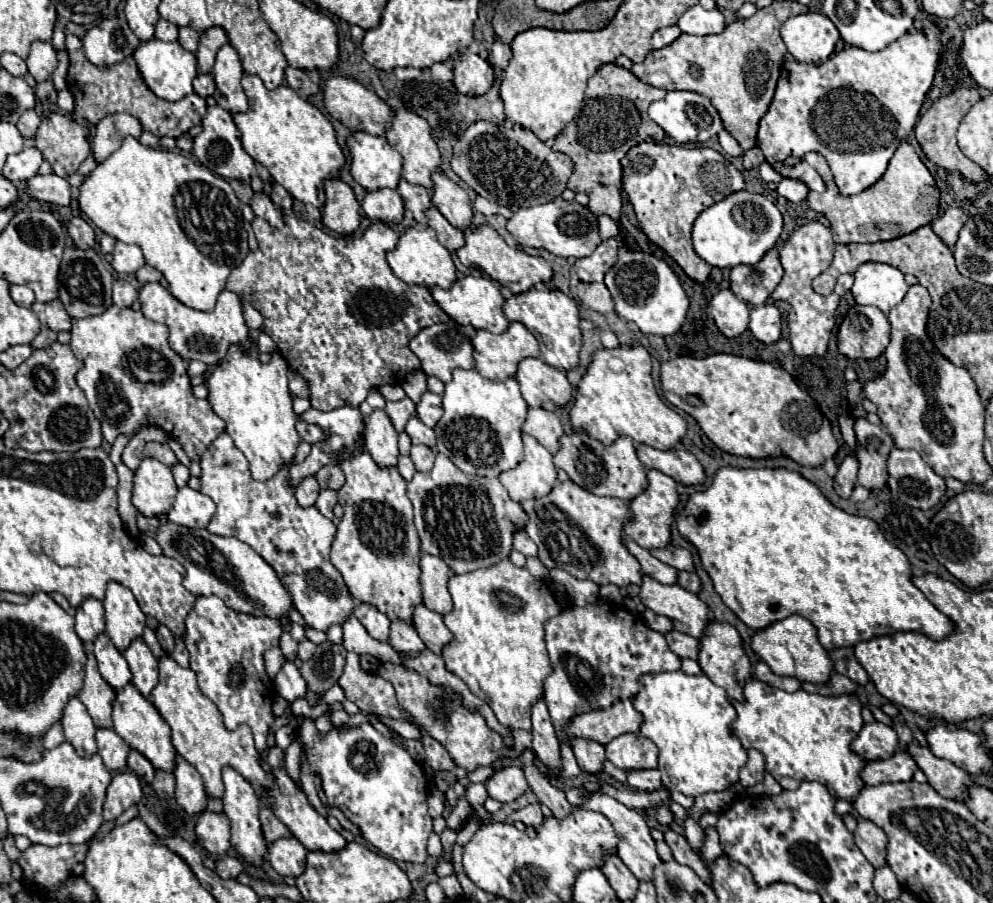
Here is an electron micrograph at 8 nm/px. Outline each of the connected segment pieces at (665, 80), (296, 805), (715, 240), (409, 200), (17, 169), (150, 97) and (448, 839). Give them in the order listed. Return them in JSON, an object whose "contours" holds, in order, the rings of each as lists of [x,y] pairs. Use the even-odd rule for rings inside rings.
{"contours":[[[[775,1],[749,19],[733,21],[723,33],[705,37],[683,33],[671,45],[651,51],[643,63],[635,63],[631,73],[643,83],[665,91],[685,89],[709,97],[719,111],[725,129],[747,151],[757,145],[759,119],[769,109],[779,79],[779,61],[783,63],[783,55],[787,53],[787,47],[779,37],[779,27],[789,17],[807,11],[809,9],[797,1]]],[[[271,747],[269,755],[267,755],[267,763],[273,767],[273,777],[275,777],[275,785],[263,795],[263,799],[271,805],[271,809],[275,811],[275,815],[291,829],[291,833],[309,849],[309,851],[339,851],[347,845],[345,837],[341,837],[341,833],[337,833],[335,829],[329,827],[327,819],[321,817],[317,811],[313,811],[313,807],[307,803],[305,793],[293,783],[293,779],[287,775],[285,765],[283,765],[283,751],[277,747]]],[[[737,191],[701,211],[693,223],[691,237],[695,253],[711,267],[723,269],[741,263],[747,265],[759,263],[763,255],[777,243],[781,229],[783,229],[783,215],[771,201],[767,201],[763,195],[757,193]]],[[[401,179],[399,183],[399,193],[403,197],[403,203],[405,203],[405,209],[409,209],[415,217],[417,223],[425,225],[427,223],[427,217],[425,217],[425,211],[433,207],[431,203],[431,197],[429,197],[429,191],[425,187],[419,187],[419,185],[411,185],[407,183],[405,179]]],[[[23,149],[17,155],[9,155],[3,167],[3,175],[9,181],[29,181],[33,175],[37,175],[39,167],[43,163],[43,157],[39,149]]],[[[67,35],[67,49],[69,49],[69,91],[75,95],[75,117],[87,121],[89,125],[97,125],[105,115],[111,113],[129,113],[133,115],[143,131],[153,133],[155,137],[181,137],[183,133],[187,133],[187,129],[191,129],[193,125],[201,123],[201,113],[193,107],[191,97],[185,97],[181,101],[169,103],[159,99],[155,93],[149,91],[149,87],[145,85],[145,81],[141,79],[139,69],[135,67],[135,59],[127,57],[125,61],[99,69],[95,65],[91,65],[91,61],[83,55],[83,45],[75,35]]],[[[449,827],[441,833],[441,843],[443,843],[443,849],[445,849],[443,859],[447,859],[447,861],[451,861],[451,847],[453,847],[453,843],[455,843],[455,837],[457,837],[457,831],[453,831],[453,829],[449,829]]]]}

